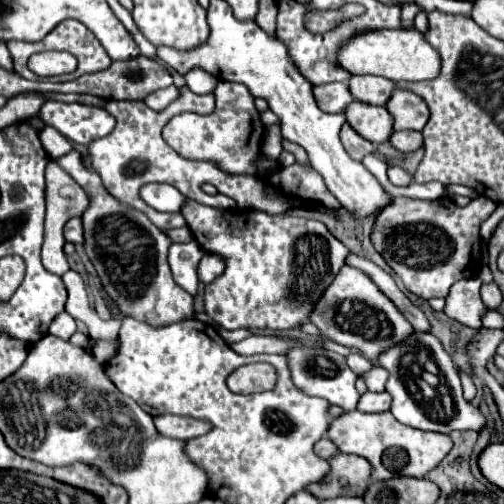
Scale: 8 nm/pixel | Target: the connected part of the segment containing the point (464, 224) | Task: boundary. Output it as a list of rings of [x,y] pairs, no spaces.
[[[484,195],[466,207],[458,207],[448,197],[436,201],[396,197],[392,205],[376,217],[372,243],[394,273],[402,277],[408,291],[422,299],[446,297],[452,283],[480,275],[480,225],[494,209],[496,203],[484,199]]]

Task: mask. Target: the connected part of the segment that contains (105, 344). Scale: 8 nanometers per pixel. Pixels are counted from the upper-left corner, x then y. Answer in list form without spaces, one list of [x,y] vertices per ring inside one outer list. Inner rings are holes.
[[[116,337],[116,339],[112,339],[112,341],[96,341],[96,343],[92,343],[90,351],[92,351],[92,355],[94,355],[100,363],[106,363],[106,361],[110,361],[110,359],[116,355],[118,347],[120,347],[120,341],[118,341],[118,337]]]

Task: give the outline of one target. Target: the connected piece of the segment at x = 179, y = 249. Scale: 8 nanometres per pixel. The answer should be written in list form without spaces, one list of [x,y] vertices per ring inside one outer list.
[[[196,241],[174,243],[170,247],[168,261],[170,261],[172,277],[190,295],[198,293],[198,283],[200,283],[198,281],[198,263],[204,257],[204,253],[206,251]]]

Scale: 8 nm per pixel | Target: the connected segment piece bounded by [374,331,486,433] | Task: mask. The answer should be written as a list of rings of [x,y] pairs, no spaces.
[[[414,331],[404,343],[396,343],[396,347],[384,351],[374,365],[390,373],[386,391],[392,395],[390,411],[400,423],[436,433],[450,433],[454,429],[480,433],[486,427],[486,417],[462,395],[456,363],[432,333]]]

